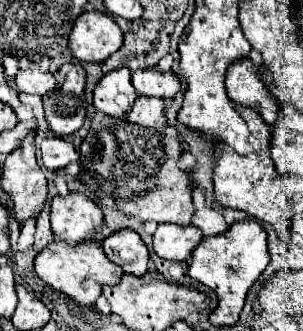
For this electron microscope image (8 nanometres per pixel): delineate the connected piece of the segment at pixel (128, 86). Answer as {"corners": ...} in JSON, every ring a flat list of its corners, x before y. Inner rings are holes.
{"corners":[[118,68,108,72,94,88,94,106,98,112,104,112,108,116,124,116,134,100,136,90,130,82,130,70]]}

